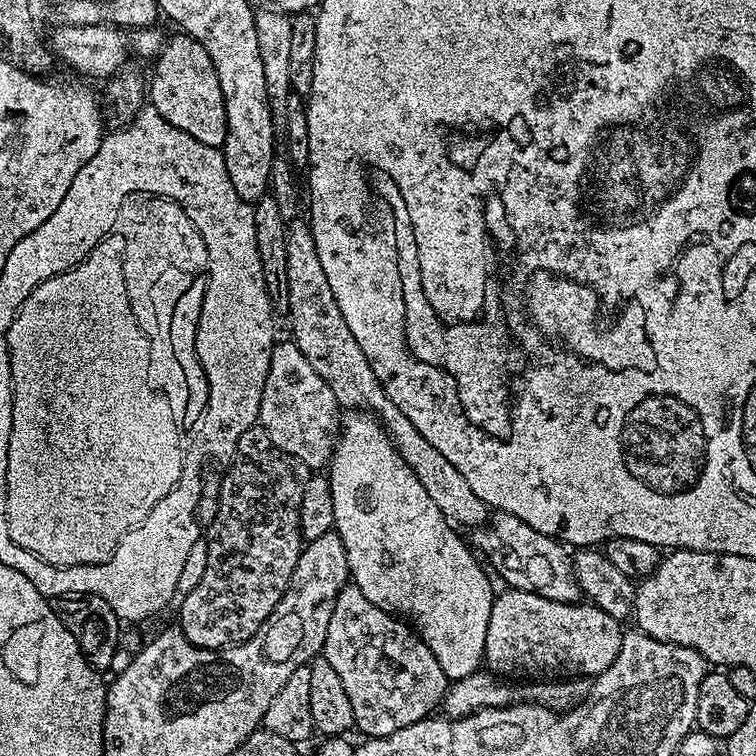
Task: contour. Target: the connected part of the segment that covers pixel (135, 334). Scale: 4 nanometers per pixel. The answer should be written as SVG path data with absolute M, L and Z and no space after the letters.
M114 230L82 263L70 270L58 274L54 278L46 278L22 302L18 314L8 331L8 349L10 350L10 370L12 371L12 425L10 426L10 450L6 466L6 510L8 511L8 529L10 538L22 546L22 550L30 550L39 560L50 562L59 568L66 566L86 566L101 564L114 554L118 542L130 530L134 530L174 490L174 486L185 475L184 452L180 449L180 430L172 409L163 399L152 393L148 385L148 370L153 365L152 344L148 333L142 327L130 306L130 298L126 294L126 278L124 277L124 251L126 242L118 230Z

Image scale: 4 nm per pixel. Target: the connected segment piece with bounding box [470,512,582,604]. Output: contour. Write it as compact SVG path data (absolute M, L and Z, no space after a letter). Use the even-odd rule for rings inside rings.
M496 512L487 524L475 529L471 536L471 547L481 557L488 556L487 563L492 563L491 567L498 574L502 574L502 578L506 578L509 589L533 592L567 604L575 604L581 599L582 593L572 569L569 549L561 541L546 534L538 534L538 530L522 522L522 518Z

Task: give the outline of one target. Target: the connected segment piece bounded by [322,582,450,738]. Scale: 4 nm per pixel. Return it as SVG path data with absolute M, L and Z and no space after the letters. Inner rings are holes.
M351 582L345 584L344 589L341 590L334 602L334 610L330 614L322 656L323 659L330 662L330 666L334 666L334 671L337 672L338 678L342 678L342 686L346 686L346 694L350 697L350 706L354 706L355 727L357 729L361 728L365 732L363 735L368 738L389 736L414 722L429 719L435 713L432 711L435 708L439 709L444 697L448 695L450 687L448 675L442 670L442 666L438 666L438 658L434 658L430 646L426 646L426 642L420 639L419 635L403 619L397 618L393 613L382 610L378 606L374 606L374 602L370 602L370 598L366 598L366 594L362 594L362 590L358 590L356 585Z

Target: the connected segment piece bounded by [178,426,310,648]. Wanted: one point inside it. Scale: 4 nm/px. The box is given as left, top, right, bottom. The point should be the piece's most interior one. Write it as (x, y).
(254, 542)

